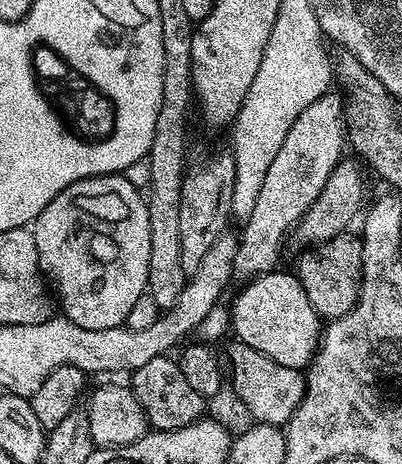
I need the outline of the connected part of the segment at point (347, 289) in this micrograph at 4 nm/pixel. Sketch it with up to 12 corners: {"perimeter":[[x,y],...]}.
{"perimeter":[[361,238],[303,250],[294,268],[321,318],[356,306]]}

